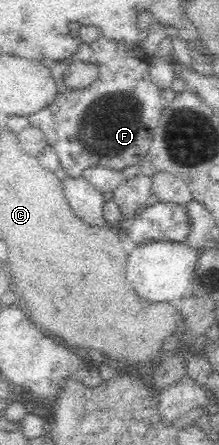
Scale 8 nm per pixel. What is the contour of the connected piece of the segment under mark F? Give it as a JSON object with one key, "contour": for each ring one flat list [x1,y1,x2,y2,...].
{"contour":[[105,35,95,42,82,42,75,55,85,62,96,64,99,78,83,90,70,89,63,80,58,81,55,100,45,110,31,114,28,124,45,133,48,145,58,154,61,174,79,176,92,166,108,166,121,171,125,166,139,164,141,158,148,154,151,130,157,126,157,118,166,98,166,93,149,80,148,55,139,44,128,45]]}

